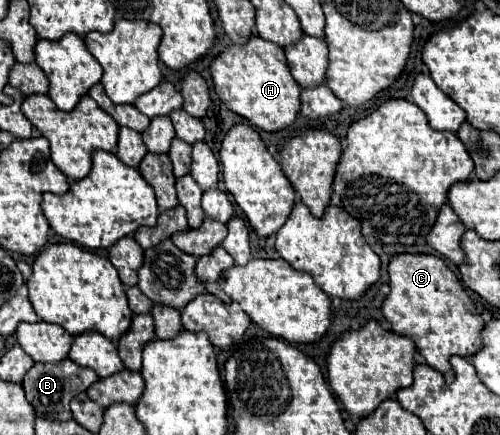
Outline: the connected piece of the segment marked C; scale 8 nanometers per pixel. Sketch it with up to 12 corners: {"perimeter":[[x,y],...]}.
{"perimeter":[[428,253],[388,263],[382,315],[452,381],[482,317]]}

